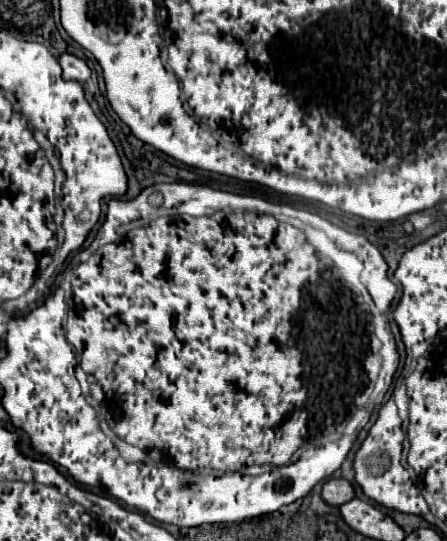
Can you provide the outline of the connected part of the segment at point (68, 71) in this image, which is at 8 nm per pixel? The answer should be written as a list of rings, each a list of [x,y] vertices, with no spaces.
[[[67,52],[61,54],[61,56],[59,56],[59,64],[61,64],[61,68],[63,68],[63,80],[87,82],[89,76],[91,76],[89,66],[87,66],[81,58],[77,58],[77,56],[73,56],[73,54],[67,54]]]

